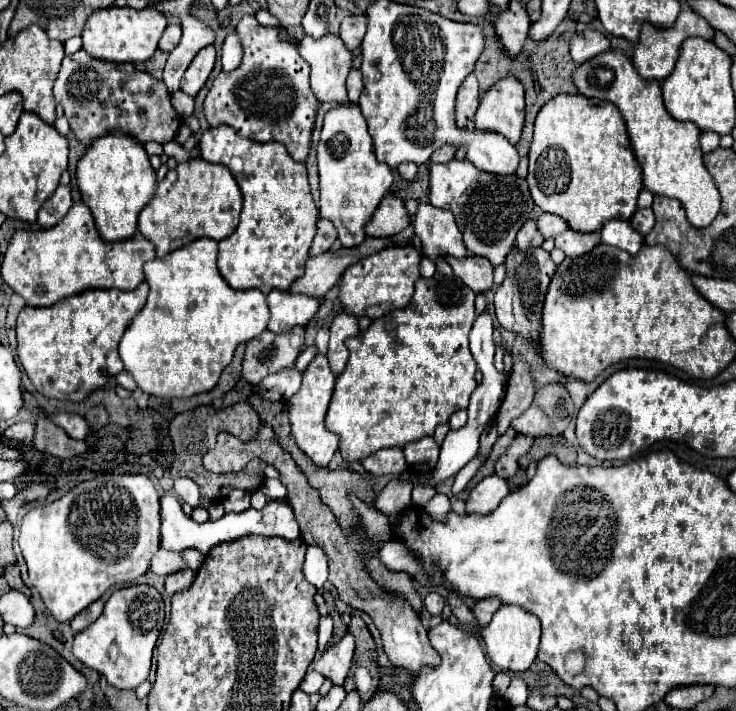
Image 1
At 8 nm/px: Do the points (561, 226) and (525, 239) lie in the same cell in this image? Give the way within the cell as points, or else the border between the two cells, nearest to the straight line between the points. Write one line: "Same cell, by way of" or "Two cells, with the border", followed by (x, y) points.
Two cells, with the border (534, 217), (537, 221), (540, 233), (542, 233), (542, 235), (545, 238)

